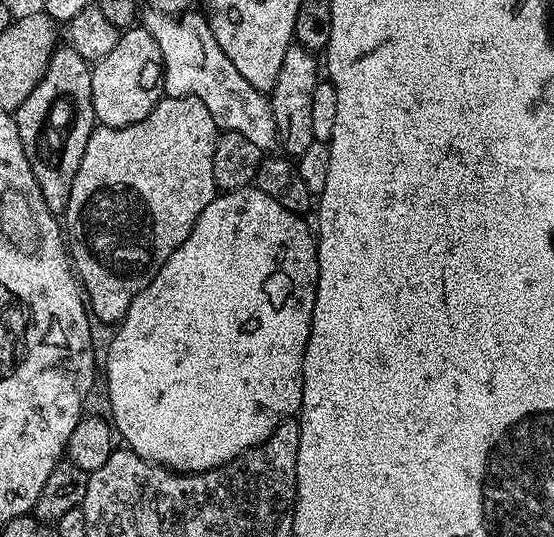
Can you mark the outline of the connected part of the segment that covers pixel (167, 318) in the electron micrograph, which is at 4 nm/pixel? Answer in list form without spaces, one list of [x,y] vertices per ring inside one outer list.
[[[257,187],[219,192],[214,201],[204,207],[200,219],[196,219],[188,239],[168,255],[164,267],[160,267],[148,287],[132,299],[128,311],[117,322],[114,338],[108,347],[105,370],[114,416],[113,428],[136,455],[180,473],[202,473],[205,469],[226,465],[252,446],[268,440],[282,421],[291,420],[301,410],[304,351],[310,338],[318,286],[318,242],[311,226],[309,229],[302,221],[305,220],[299,214],[288,211],[288,207],[280,207],[272,195],[264,195],[264,191]]]

